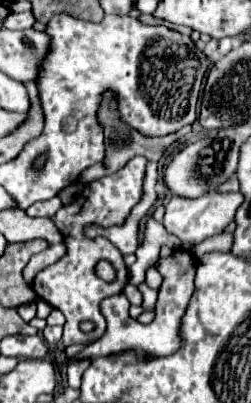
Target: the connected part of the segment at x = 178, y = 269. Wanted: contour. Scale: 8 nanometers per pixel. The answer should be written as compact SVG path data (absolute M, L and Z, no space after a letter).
M182 248L182 250L174 250L168 258L158 258L154 268L160 270L160 274L162 274L162 286L158 292L158 308L156 308L154 320L150 324L140 324L138 320L130 318L131 304L123 293L110 296L102 302L102 314L108 320L106 334L100 340L88 344L84 350L80 350L74 358L68 358L70 362L72 360L94 360L94 358L102 358L102 356L116 356L122 352L136 352L142 360L152 360L152 358L162 358L162 356L174 354L182 346L180 322L182 322L184 310L190 302L190 296L194 292L196 258L192 252Z

